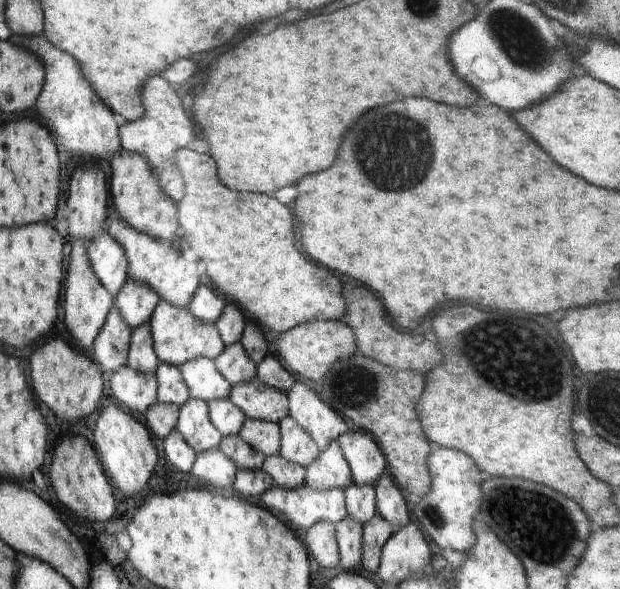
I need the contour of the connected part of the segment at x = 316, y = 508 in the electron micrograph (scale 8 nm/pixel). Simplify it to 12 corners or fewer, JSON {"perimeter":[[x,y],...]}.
{"perimeter":[[274,485],[261,503],[302,534],[348,513],[343,488]]}

